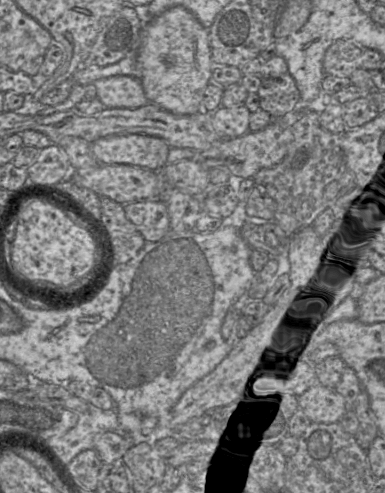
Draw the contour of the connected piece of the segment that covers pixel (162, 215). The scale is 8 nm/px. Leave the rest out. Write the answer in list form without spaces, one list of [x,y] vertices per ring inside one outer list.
[[[158,199],[125,204],[124,211],[146,242],[158,241],[170,230],[167,206]]]

